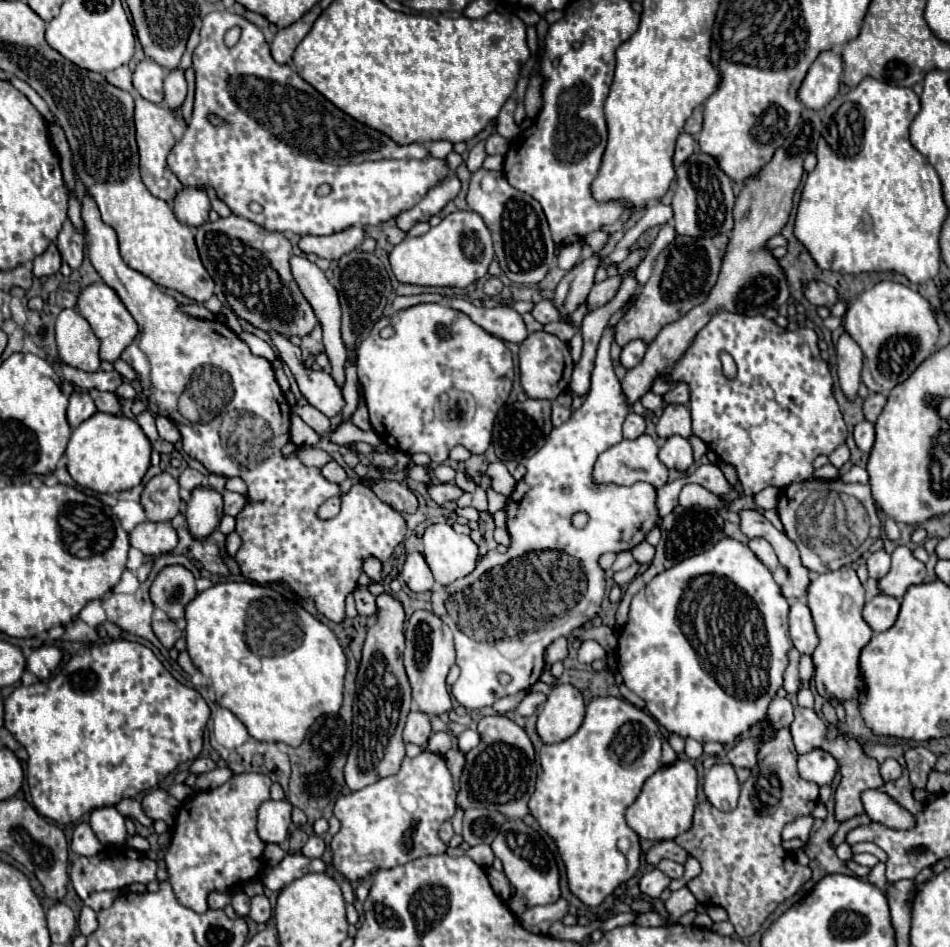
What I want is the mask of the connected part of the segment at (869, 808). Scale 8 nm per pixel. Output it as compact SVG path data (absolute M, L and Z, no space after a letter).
M865 790L865 794L861 794L861 802L873 822L881 822L895 830L907 830L915 824L913 816L905 808L879 790Z

